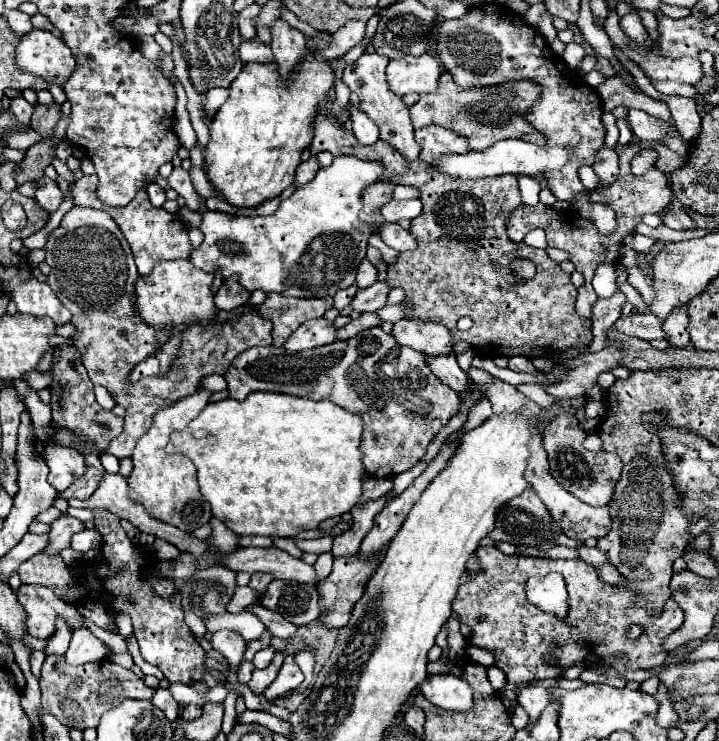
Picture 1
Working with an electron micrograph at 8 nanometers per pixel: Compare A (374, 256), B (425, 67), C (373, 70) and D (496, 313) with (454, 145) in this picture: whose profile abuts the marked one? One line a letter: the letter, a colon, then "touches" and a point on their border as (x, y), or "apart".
A: apart
B: apart
C: touches (419, 142)
D: touches (426, 162)

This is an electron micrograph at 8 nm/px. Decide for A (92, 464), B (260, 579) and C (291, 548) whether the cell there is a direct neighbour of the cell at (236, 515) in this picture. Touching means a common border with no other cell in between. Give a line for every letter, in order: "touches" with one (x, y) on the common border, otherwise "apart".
A: apart
B: apart
C: touches (282, 536)

